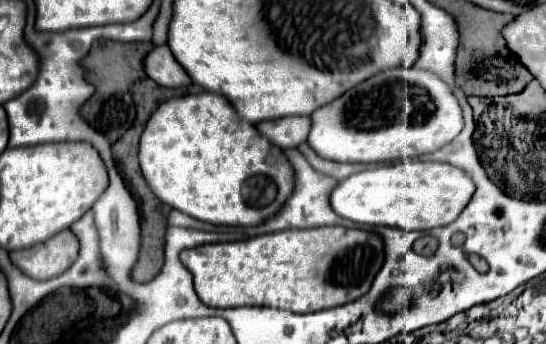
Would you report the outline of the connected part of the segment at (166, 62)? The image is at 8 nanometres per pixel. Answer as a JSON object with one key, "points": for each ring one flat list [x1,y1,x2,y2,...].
{"points":[[156,47,144,61,146,73,150,79,154,79,162,87,182,87,190,85,192,79,188,73,180,67,180,63,174,59,170,47]]}

